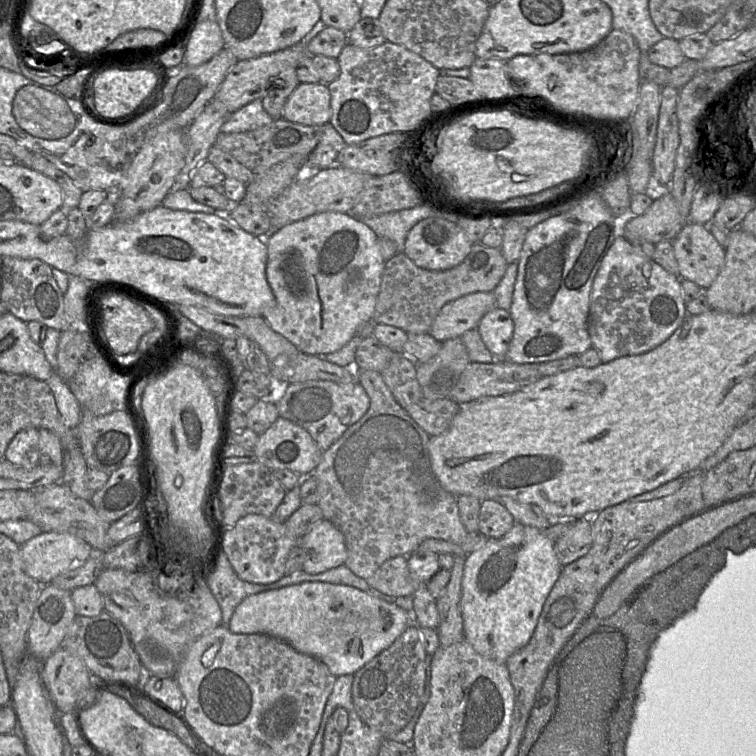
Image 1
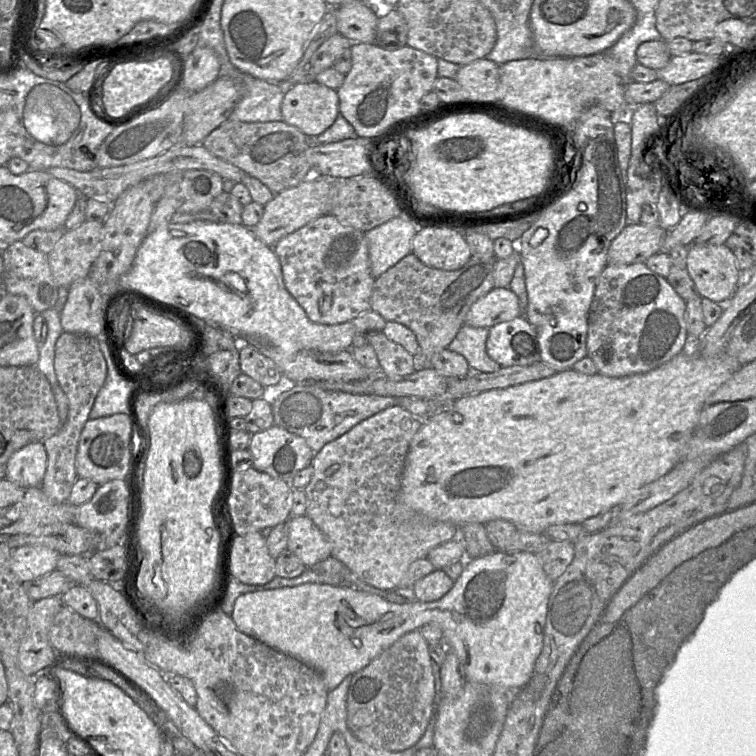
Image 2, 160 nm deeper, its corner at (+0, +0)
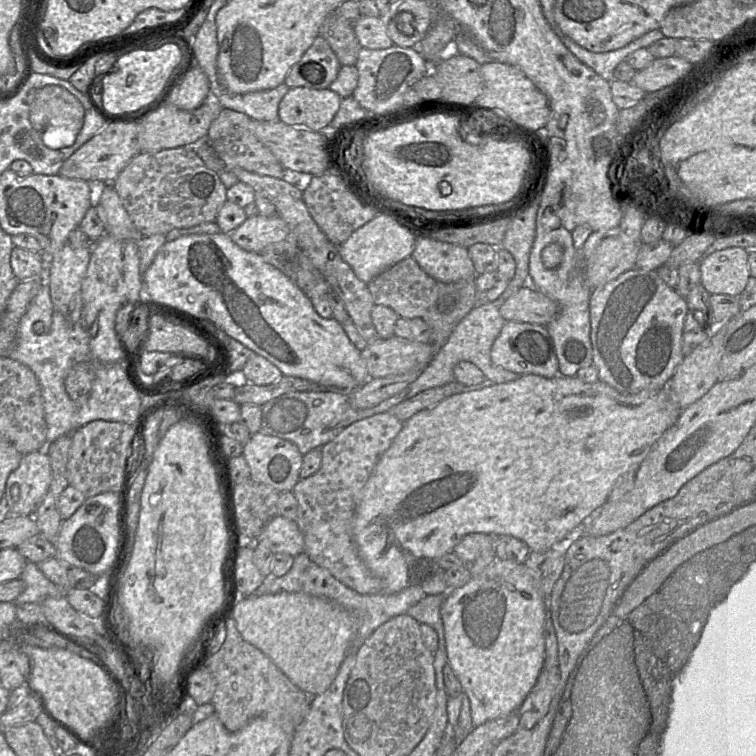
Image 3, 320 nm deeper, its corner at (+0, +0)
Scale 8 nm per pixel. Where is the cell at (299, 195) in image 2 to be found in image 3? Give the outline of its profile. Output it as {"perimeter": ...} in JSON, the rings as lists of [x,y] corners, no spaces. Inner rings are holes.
{"perimeter":[[[278,214],[272,217],[257,215],[247,218],[229,235],[240,248],[260,253],[268,245],[285,240],[290,230]]]}

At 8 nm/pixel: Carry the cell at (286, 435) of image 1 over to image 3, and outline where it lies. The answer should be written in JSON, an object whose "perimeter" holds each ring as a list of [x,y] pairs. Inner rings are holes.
{"perimeter":[[[257,432],[243,447],[243,457],[250,468],[250,478],[275,488],[279,492],[292,491],[300,480],[303,455],[298,447],[285,439]]]}

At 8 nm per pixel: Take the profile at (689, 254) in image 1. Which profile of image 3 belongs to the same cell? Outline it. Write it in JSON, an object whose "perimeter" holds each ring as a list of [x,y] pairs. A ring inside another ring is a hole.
{"perimeter":[[[741,247],[715,251],[699,262],[701,284],[710,294],[739,296],[748,284],[749,252]]]}

